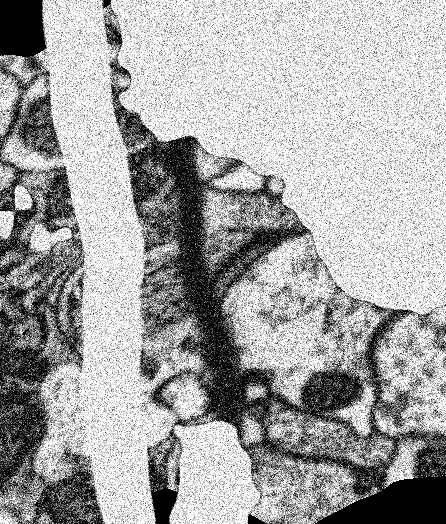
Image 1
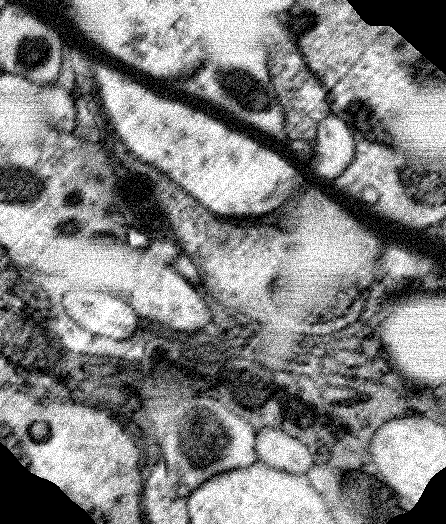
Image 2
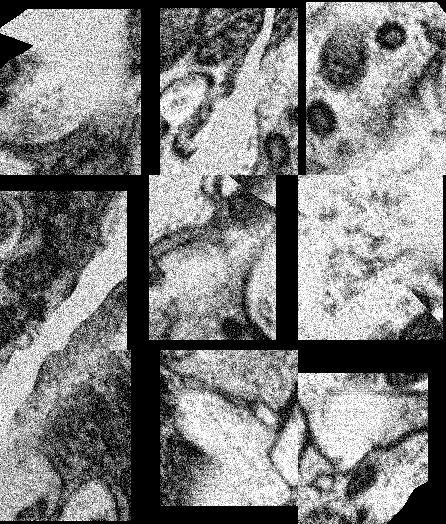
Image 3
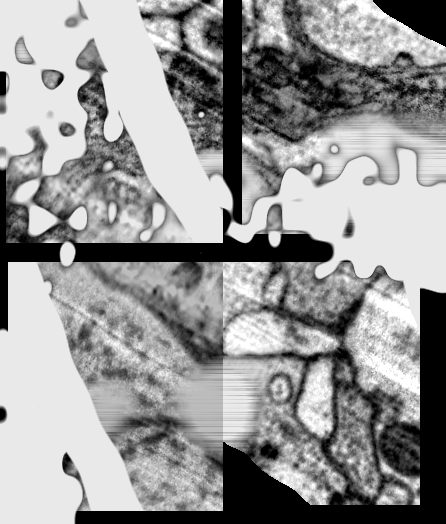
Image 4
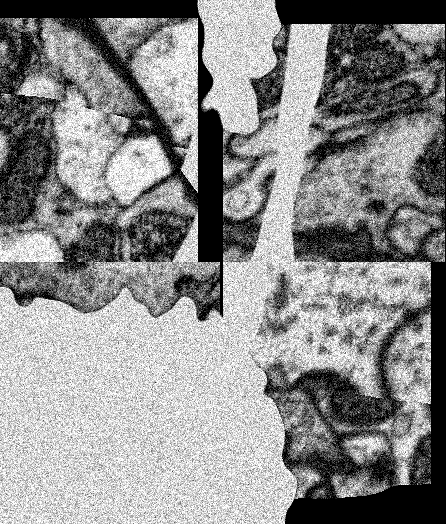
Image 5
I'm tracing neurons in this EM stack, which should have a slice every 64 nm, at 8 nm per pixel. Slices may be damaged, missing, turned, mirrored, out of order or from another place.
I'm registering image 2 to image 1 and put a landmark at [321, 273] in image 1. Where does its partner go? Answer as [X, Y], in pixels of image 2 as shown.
[203, 143]

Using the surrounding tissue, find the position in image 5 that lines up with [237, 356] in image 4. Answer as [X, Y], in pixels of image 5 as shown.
[131, 198]

